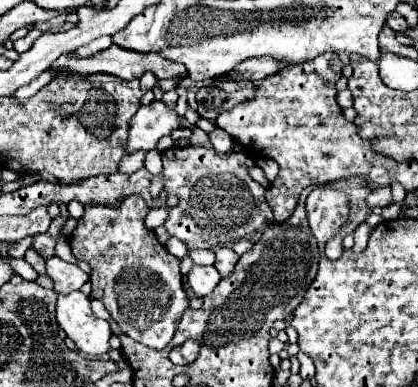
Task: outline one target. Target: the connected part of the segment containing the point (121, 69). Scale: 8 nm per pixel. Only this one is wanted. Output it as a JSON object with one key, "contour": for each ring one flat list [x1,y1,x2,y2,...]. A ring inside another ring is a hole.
{"contour":[[112,44,110,48,106,50,100,50,96,52,94,56,88,56,88,58,78,58,76,54,62,54,52,66,52,70,56,70,56,76,66,76,66,74,80,74,80,76,88,76,88,74,112,74,112,76,118,76,122,80,134,80,134,78,142,78,142,74,146,72,152,72,156,78,184,78,188,76,188,70,184,64,178,64,178,62,168,62,164,58,160,58,158,54,134,54,130,50,124,50,116,44]]}

